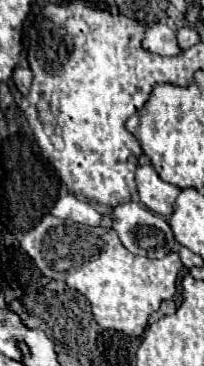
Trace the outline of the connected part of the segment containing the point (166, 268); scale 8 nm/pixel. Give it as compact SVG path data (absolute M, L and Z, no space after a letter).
M45 215L37 227L27 231L21 247L43 275L63 279L91 301L95 321L101 329L115 329L127 335L141 335L147 327L147 317L159 309L163 299L175 295L177 277L183 267L177 253L169 253L163 259L137 257L121 245L113 229L61 221L53 215Z

